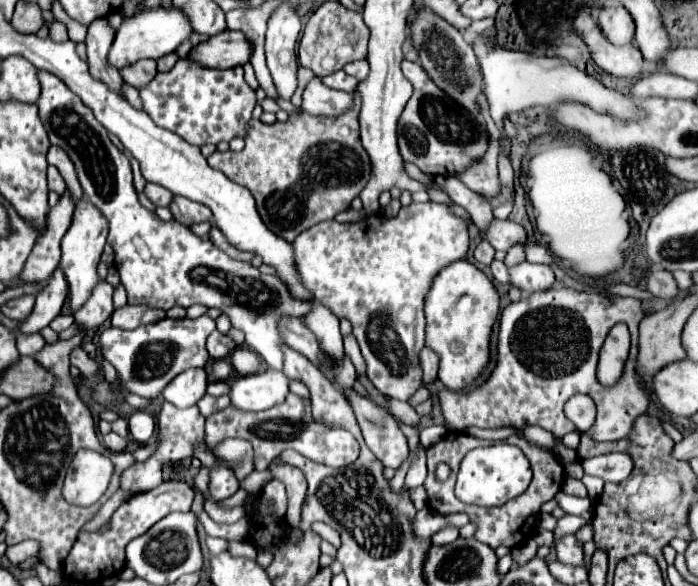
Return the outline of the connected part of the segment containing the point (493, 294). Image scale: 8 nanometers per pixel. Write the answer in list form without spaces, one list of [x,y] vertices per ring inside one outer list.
[[[460,260],[446,266],[426,296],[426,346],[438,354],[438,378],[450,390],[470,388],[490,362],[490,334],[498,320],[500,294],[474,264]]]

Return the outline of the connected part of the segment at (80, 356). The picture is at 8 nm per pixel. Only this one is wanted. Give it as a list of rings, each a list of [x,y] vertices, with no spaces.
[[[76,348],[72,354],[70,354],[70,362],[82,372],[82,376],[86,378],[92,378],[100,372],[100,364],[96,360],[92,360],[82,348]]]

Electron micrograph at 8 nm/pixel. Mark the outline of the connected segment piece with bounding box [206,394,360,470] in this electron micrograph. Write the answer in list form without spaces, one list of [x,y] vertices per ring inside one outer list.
[[[288,394],[288,398],[280,406],[274,406],[264,412],[244,412],[234,406],[228,406],[208,416],[206,418],[206,444],[210,448],[216,448],[226,438],[242,438],[252,444],[256,470],[262,470],[264,466],[268,466],[276,456],[282,454],[282,450],[288,450],[288,448],[316,462],[332,466],[332,468],[350,466],[358,458],[358,450],[360,450],[356,438],[348,434],[346,430],[328,428],[328,426],[322,426],[320,422],[314,422],[310,414],[310,402],[296,394]]]

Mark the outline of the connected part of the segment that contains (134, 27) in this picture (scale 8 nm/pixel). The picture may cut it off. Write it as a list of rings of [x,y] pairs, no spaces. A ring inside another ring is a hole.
[[[152,8],[144,10],[132,18],[126,18],[122,26],[118,28],[118,36],[112,42],[112,48],[108,52],[108,62],[122,70],[124,66],[130,66],[142,58],[162,58],[164,54],[174,52],[186,38],[190,38],[192,26],[188,24],[188,18],[178,10],[164,10],[164,8]]]

